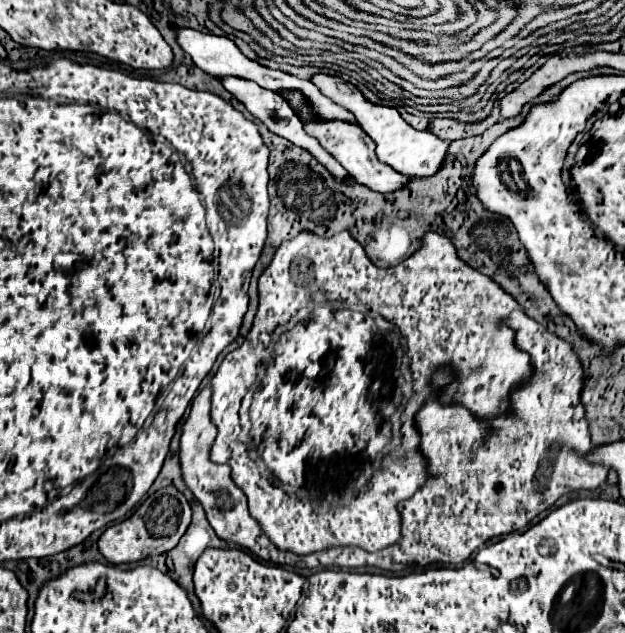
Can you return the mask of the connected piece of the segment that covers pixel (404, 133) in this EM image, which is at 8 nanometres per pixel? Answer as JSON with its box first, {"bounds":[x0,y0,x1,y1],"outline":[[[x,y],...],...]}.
{"bounds":[313,74,449,178],"outline":[[[317,74],[313,76],[313,84],[325,94],[329,96],[333,102],[345,106],[347,110],[351,110],[359,122],[359,126],[373,138],[373,142],[377,144],[377,158],[391,166],[393,170],[411,176],[411,178],[427,178],[437,174],[437,170],[441,170],[445,158],[447,158],[447,150],[449,144],[441,138],[437,138],[431,132],[419,132],[413,130],[395,108],[387,108],[387,106],[375,106],[371,102],[367,102],[361,92],[353,86],[343,82],[339,76],[327,76],[327,74]]]}

